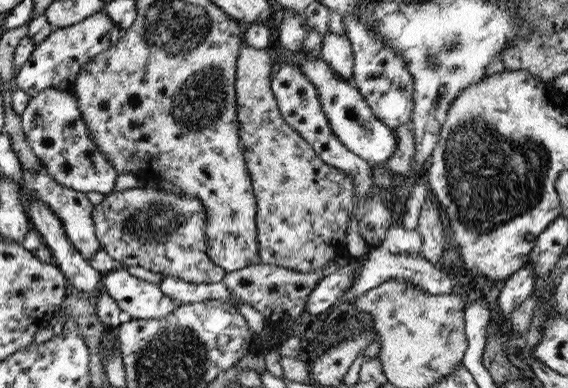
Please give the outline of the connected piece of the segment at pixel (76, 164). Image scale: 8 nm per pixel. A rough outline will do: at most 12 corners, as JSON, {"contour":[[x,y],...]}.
{"contour":[[47,87],[19,116],[55,182],[83,194],[117,189],[72,90]]}

